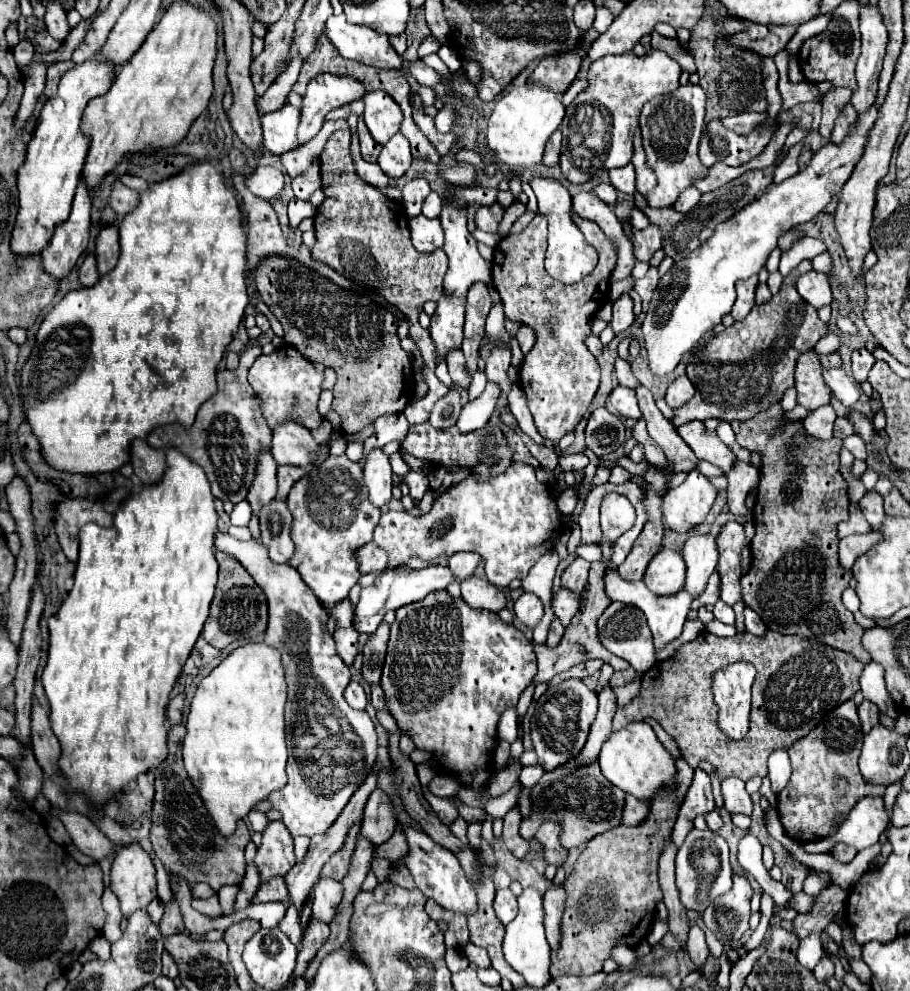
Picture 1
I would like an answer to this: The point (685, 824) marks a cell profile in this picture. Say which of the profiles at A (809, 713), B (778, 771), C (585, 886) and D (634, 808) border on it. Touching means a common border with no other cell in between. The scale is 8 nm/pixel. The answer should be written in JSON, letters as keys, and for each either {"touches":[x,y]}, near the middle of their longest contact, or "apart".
{"A":{"touches":[712,792]},"B":"apart","C":{"touches":[682,802]},"D":"apart"}

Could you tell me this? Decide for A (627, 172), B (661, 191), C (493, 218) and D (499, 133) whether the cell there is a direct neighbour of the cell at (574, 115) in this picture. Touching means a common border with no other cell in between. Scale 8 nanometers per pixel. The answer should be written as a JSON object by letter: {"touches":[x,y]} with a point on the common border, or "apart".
{"A":{"touches":[619,166]},"B":{"touches":[653,97]},"C":"apart","D":{"touches":[562,118]}}

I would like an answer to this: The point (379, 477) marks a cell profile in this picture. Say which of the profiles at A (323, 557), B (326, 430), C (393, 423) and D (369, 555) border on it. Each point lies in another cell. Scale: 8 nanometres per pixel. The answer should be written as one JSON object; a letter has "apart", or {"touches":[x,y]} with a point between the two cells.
{"A":{"touches":[367,490]},"B":"apart","C":{"touches":[373,446]},"D":"apart"}

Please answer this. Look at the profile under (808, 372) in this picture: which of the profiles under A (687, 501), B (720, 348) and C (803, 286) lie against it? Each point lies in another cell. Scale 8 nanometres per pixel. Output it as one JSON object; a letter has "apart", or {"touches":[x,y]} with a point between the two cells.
{"A":"apart","B":{"touches":[795,365]},"C":"apart"}

